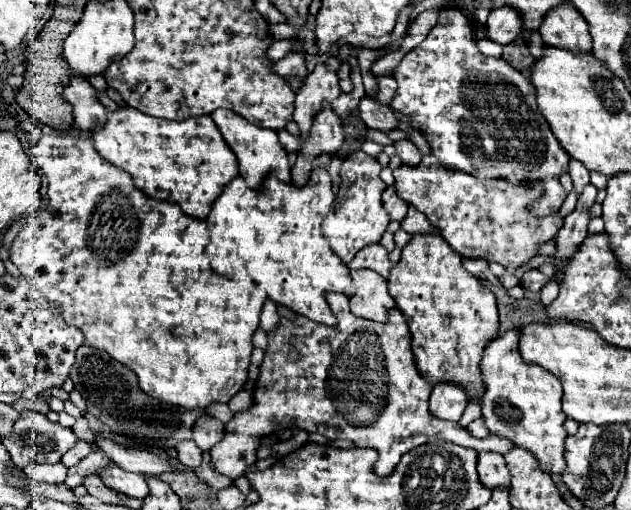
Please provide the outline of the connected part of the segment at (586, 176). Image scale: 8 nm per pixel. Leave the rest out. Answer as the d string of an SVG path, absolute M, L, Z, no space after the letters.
M570 158L570 166L568 166L568 168L572 168L572 170L570 170L570 176L572 176L572 182L574 182L576 192L580 194L582 188L590 182L590 172L588 172L588 168L586 168L582 162L578 162L576 158Z

